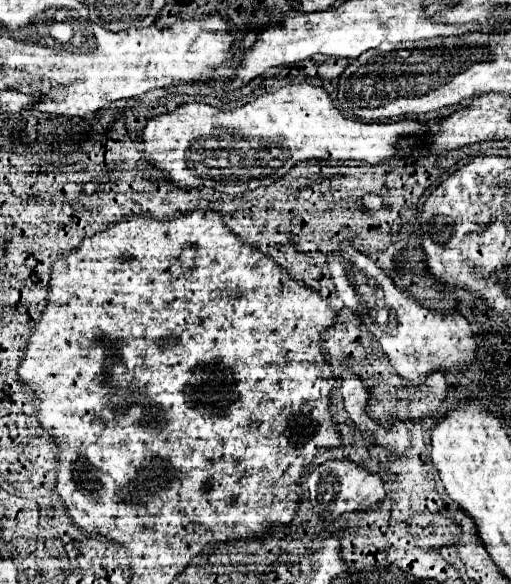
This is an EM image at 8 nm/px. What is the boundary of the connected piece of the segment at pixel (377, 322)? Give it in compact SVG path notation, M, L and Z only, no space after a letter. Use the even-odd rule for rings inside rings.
M343 244L339 250L329 252L327 262L337 288L337 298L363 320L399 376L421 386L429 372L459 368L475 358L471 326L459 312L441 314L421 306L407 290L399 288L381 268L377 268L369 256L361 254L351 244Z

